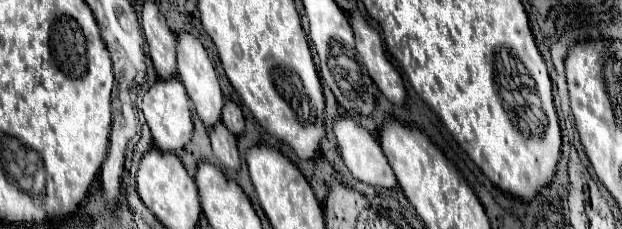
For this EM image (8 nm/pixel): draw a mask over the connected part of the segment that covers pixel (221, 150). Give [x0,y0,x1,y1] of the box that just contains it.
[208,122,240,170]

